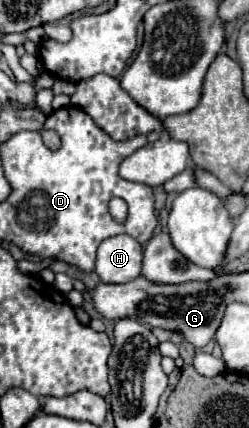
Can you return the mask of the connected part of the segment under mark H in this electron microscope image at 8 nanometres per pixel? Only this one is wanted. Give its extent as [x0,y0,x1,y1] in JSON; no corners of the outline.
[96,236,142,284]

